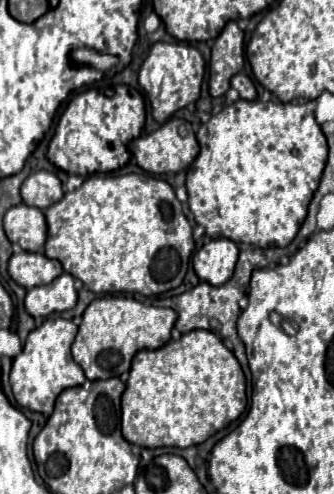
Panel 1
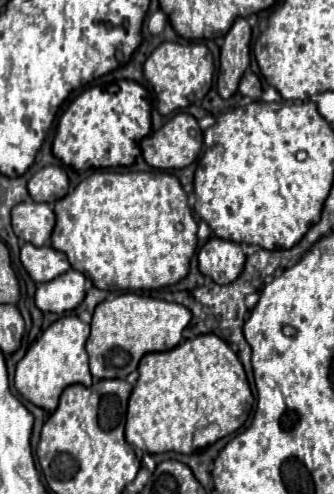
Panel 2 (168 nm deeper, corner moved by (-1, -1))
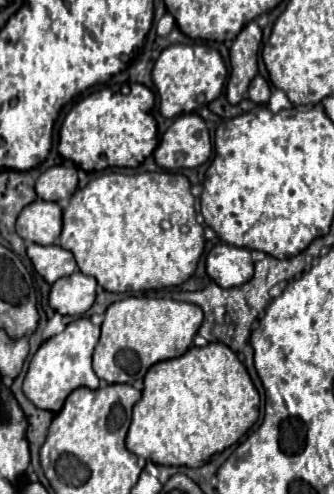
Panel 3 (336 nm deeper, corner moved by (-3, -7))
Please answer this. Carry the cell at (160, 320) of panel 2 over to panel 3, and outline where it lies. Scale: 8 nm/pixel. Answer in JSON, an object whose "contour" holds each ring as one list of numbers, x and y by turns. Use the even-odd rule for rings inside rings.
{"contour":[[126,297,112,303,104,315,102,335,94,351,96,375,108,383,134,383,136,379,144,379,154,363,180,357,192,347,202,319,204,313,198,305,174,299]]}

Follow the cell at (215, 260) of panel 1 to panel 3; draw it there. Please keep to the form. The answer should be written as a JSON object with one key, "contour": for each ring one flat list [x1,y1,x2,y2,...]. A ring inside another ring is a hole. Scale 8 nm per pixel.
{"contour":[[218,243,208,253,206,273,220,287,236,287,250,281,254,275,254,261,250,257,250,249]]}

